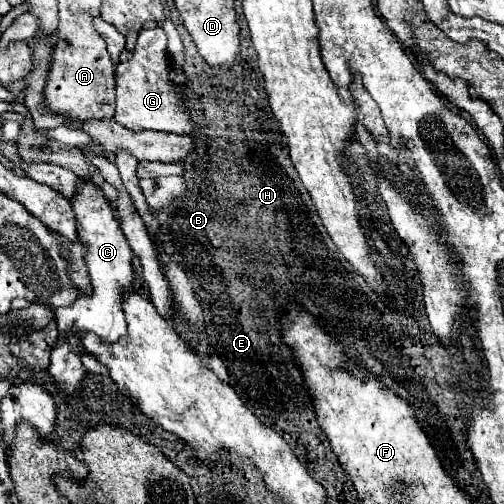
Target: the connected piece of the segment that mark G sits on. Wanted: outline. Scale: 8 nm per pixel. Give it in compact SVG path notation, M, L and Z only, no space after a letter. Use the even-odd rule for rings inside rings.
M156 26L152 30L142 30L132 58L116 66L116 120L132 132L160 130L190 134L196 128L192 122L192 114L186 108L186 94L182 86L170 80L170 60L166 48L168 38L162 28Z

